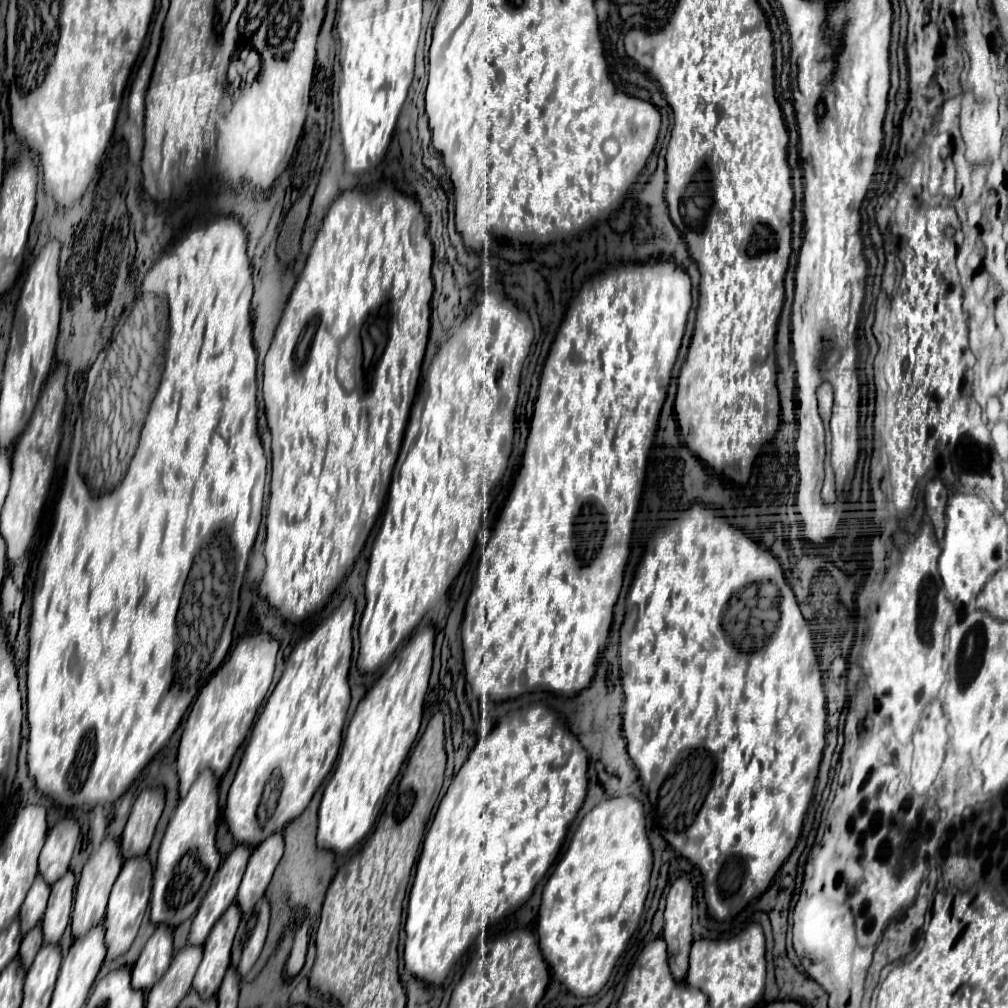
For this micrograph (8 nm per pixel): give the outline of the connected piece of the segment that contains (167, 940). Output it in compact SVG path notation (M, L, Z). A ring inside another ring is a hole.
M158 925L132 969L132 987L148 991L164 975L172 959L172 927Z

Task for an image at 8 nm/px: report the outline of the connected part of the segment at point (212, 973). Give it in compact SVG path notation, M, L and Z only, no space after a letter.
M232 903L224 911L220 921L216 921L216 925L212 927L212 933L208 935L208 941L204 943L204 957L200 961L200 967L192 983L192 987L204 999L210 999L222 983L222 977L230 965L230 947L232 947L238 923L240 923L240 907Z

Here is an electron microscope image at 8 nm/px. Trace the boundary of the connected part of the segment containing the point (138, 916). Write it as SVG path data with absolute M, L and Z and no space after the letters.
M146 855L142 857L130 857L124 861L122 871L112 887L110 899L108 899L108 909L106 909L106 945L108 945L108 955L106 959L116 959L118 955L126 953L128 947L132 945L136 931L140 927L140 921L144 917L144 911L148 907L150 899L150 889L152 889L152 865Z

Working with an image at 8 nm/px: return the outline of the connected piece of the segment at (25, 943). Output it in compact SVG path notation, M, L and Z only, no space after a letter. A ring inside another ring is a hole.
M36 925L36 929L30 929L24 937L22 937L22 943L20 943L20 963L24 965L24 969L28 969L38 953L38 949L42 947L44 939L42 939L42 927Z

